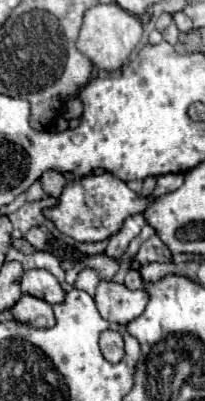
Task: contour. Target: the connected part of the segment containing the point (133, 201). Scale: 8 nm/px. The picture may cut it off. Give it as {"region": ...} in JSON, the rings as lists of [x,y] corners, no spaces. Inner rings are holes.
{"region":[[[105,172],[101,176],[85,176],[77,182],[71,182],[65,186],[59,206],[53,210],[45,210],[45,214],[55,222],[61,234],[71,236],[77,242],[101,242],[113,234],[117,234],[123,228],[123,222],[129,216],[143,214],[151,206],[153,198],[139,196],[133,190],[127,188],[127,184],[113,174]]]}

